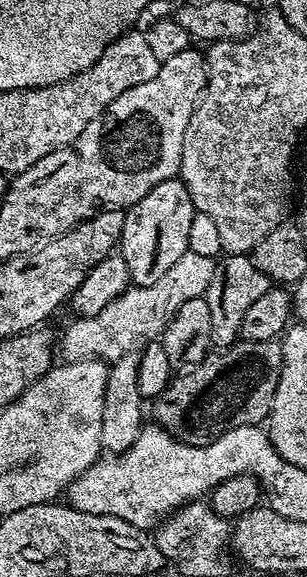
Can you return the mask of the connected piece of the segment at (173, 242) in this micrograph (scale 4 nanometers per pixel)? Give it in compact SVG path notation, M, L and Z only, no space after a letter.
M178 177L157 184L153 192L146 194L136 206L126 211L121 256L125 264L129 264L134 285L148 286L161 280L161 276L165 276L165 272L169 272L169 268L181 260L190 247L190 229L193 228L196 213L197 207L189 188Z

